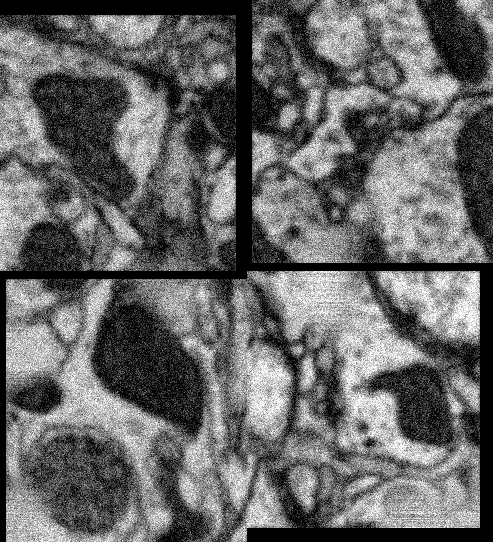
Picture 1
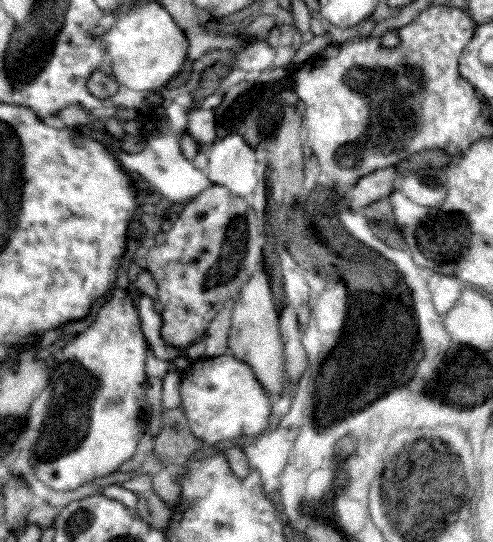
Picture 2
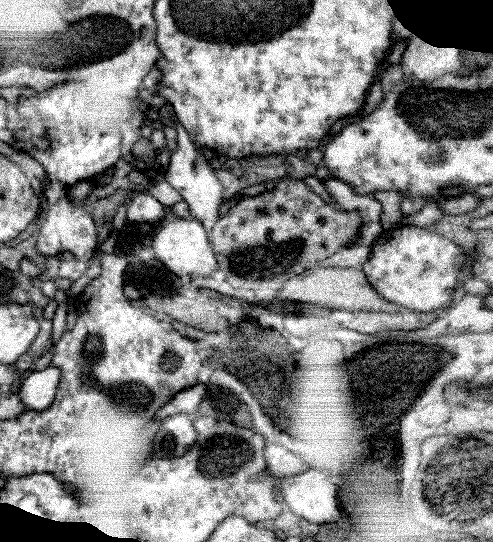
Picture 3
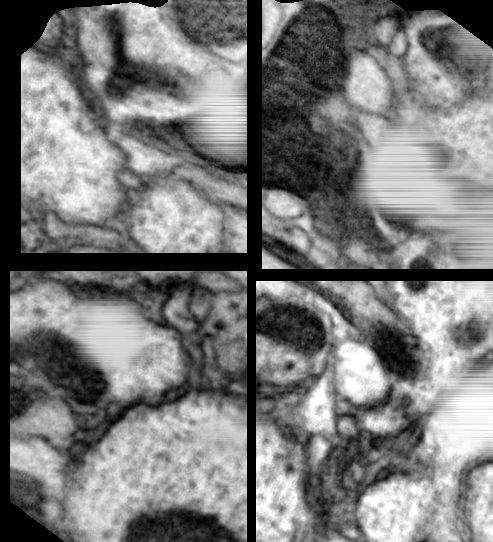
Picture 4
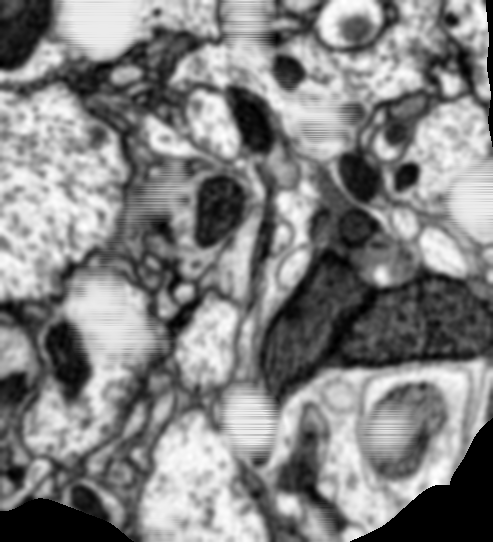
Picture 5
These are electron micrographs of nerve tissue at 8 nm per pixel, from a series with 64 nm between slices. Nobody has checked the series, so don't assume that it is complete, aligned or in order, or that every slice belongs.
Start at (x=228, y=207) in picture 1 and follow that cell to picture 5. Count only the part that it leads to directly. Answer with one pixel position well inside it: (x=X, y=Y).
(x=212, y=122)

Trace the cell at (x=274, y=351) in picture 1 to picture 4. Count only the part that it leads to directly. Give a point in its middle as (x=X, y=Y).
(x=178, y=227)

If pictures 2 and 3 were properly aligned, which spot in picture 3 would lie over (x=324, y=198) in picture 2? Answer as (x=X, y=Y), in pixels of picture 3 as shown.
(x=214, y=354)

